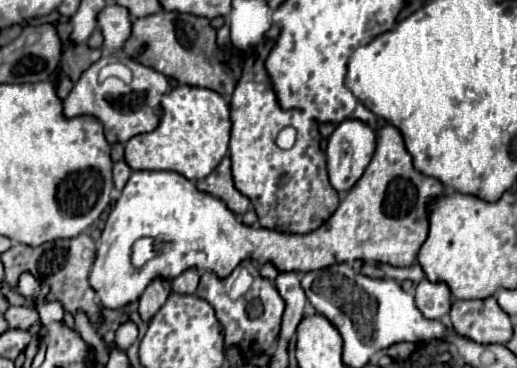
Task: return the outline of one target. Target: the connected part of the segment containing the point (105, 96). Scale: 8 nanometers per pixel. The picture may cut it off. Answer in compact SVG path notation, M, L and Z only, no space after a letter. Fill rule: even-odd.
M101 56L95 64L91 64L91 68L87 68L81 74L77 84L65 98L65 116L73 118L81 114L91 114L103 124L105 138L109 144L127 142L137 134L151 132L157 128L161 118L161 94L165 94L167 90L169 90L169 80L161 72L149 66L141 66L139 62L133 62L131 58L125 58L125 56ZM113 60L121 60L131 68L133 72L131 84L123 84L117 78L107 78L105 82L97 82L99 70Z

